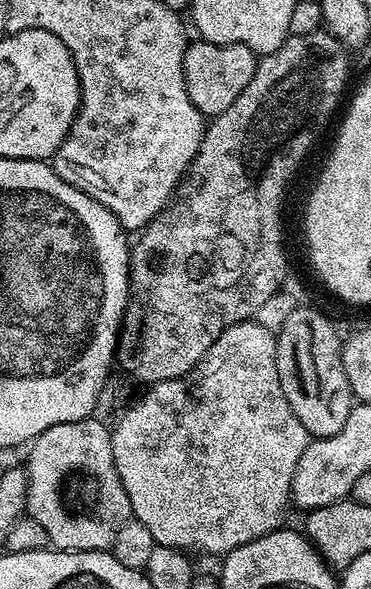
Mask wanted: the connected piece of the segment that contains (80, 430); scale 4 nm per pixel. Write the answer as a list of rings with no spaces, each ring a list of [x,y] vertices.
[[[97,418],[50,426],[31,441],[28,452],[27,515],[42,525],[53,549],[102,552],[111,549],[118,530],[133,519],[126,486],[118,478],[109,425]]]

